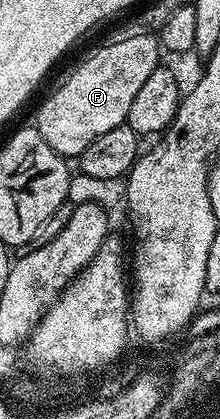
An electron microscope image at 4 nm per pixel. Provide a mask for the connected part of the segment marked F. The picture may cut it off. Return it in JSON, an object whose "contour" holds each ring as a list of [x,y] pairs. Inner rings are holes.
{"contour":[[[135,33],[127,39],[118,39],[115,43],[110,43],[107,47],[99,49],[95,55],[90,55],[42,104],[38,107],[38,120],[36,126],[40,137],[52,145],[52,149],[57,155],[63,157],[77,157],[96,141],[96,137],[101,137],[103,133],[108,133],[108,129],[116,129],[123,126],[128,117],[128,109],[132,109],[132,97],[136,97],[136,92],[144,86],[144,81],[154,70],[160,66],[160,39],[154,33]]]}

